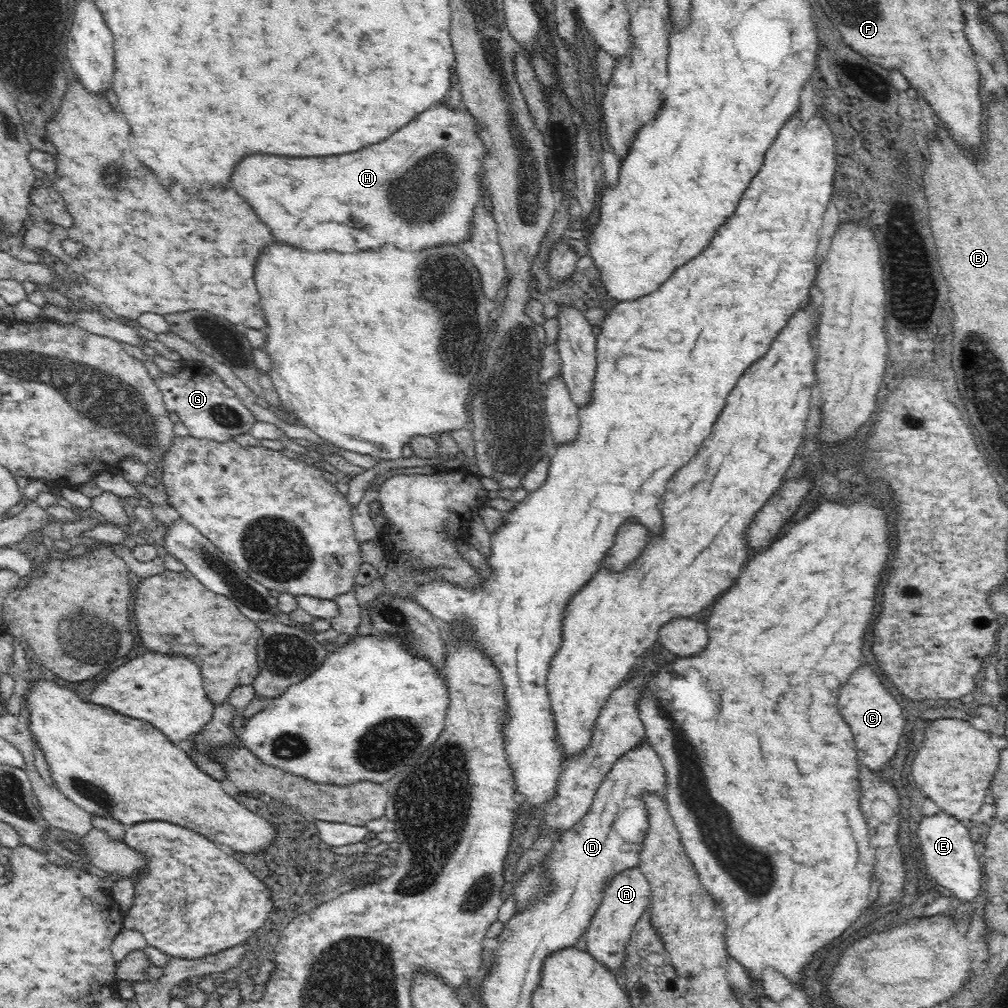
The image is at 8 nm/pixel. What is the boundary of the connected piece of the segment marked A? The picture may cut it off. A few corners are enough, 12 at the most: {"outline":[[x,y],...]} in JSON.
{"outline":[[642,871],[605,884],[585,930],[588,953],[622,973],[638,920],[650,908]]}

